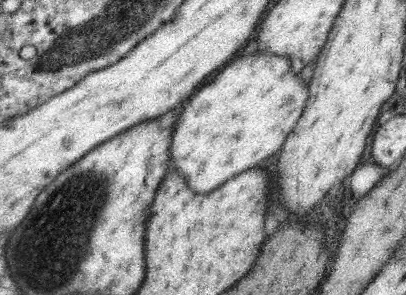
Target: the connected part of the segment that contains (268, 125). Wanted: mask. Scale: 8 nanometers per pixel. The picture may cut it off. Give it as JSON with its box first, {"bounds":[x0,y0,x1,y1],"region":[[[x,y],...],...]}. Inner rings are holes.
{"bounds":[170,52,308,193],"region":[[[254,52],[247,57],[239,57],[233,63],[225,65],[217,77],[203,85],[197,92],[194,92],[184,105],[183,110],[177,116],[175,131],[171,134],[170,167],[172,171],[181,173],[185,185],[193,193],[209,193],[223,185],[227,179],[231,179],[238,173],[251,167],[256,167],[261,159],[274,156],[281,149],[283,139],[295,126],[305,100],[308,98],[308,83],[297,77],[291,69],[289,59],[283,55],[265,54]]]}

